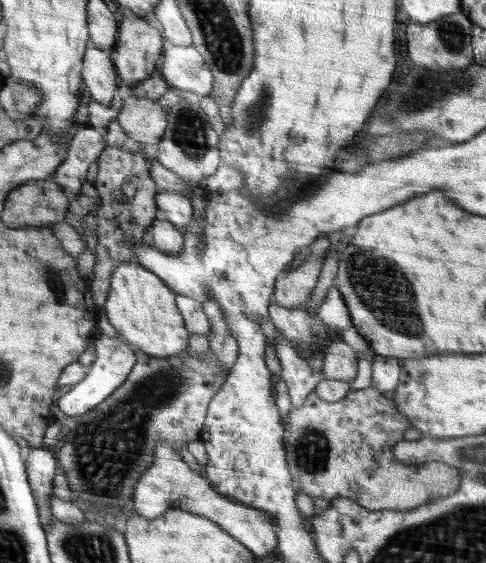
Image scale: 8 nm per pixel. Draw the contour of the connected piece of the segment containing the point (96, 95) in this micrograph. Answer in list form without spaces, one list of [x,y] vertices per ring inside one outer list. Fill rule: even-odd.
[[[94,45],[88,46],[87,55],[83,61],[84,83],[88,86],[93,101],[109,106],[114,99],[114,91],[118,87],[118,77],[110,61],[110,51],[100,51]]]

